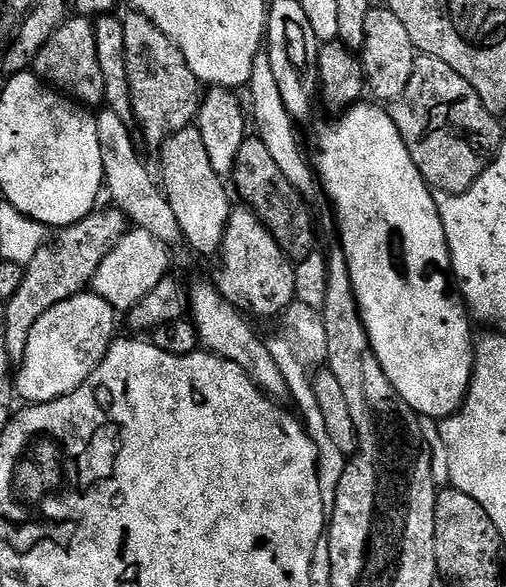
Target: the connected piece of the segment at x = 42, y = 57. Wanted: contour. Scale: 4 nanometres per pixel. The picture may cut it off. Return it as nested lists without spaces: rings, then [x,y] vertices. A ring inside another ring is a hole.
[[[70,17],[55,31],[51,40],[44,45],[44,49],[40,50],[32,66],[33,74],[49,84],[51,88],[69,93],[75,100],[86,105],[98,103],[106,95],[106,79],[102,76],[102,59],[98,56],[98,35],[90,23],[93,22],[86,17]]]

